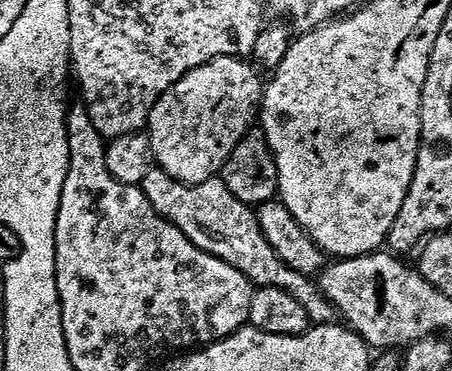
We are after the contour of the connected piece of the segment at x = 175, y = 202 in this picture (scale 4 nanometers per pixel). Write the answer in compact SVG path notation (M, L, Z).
M150 168L146 176L139 182L141 192L148 203L170 224L174 224L202 252L210 256L218 256L218 260L226 260L230 268L238 268L242 276L246 276L253 287L273 286L282 288L282 292L290 292L302 308L306 308L309 323L336 322L338 315L335 308L326 300L319 285L309 275L294 272L282 260L278 260L278 252L266 244L262 236L257 213L249 203L238 200L230 188L218 176L202 180L202 184L186 184L182 180L174 180L164 170Z

